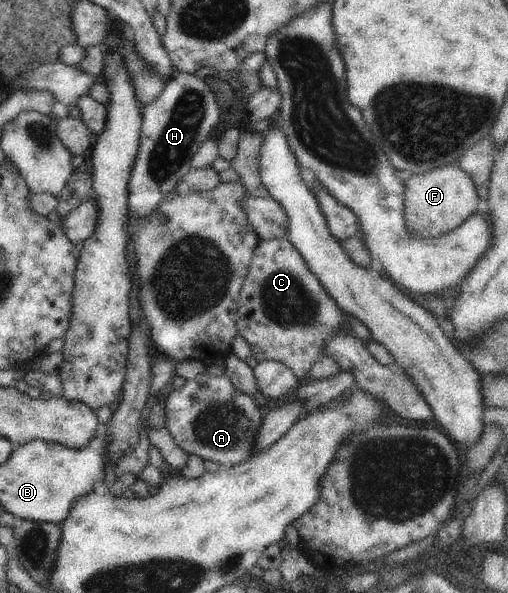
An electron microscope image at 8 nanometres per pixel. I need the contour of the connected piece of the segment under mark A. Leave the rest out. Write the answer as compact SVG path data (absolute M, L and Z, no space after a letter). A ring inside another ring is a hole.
M200 374L196 379L186 382L180 390L171 392L165 401L165 425L175 442L187 453L196 454L204 461L218 463L221 469L230 468L252 457L251 445L264 415L265 410L251 396L232 386L231 381L224 375Z

